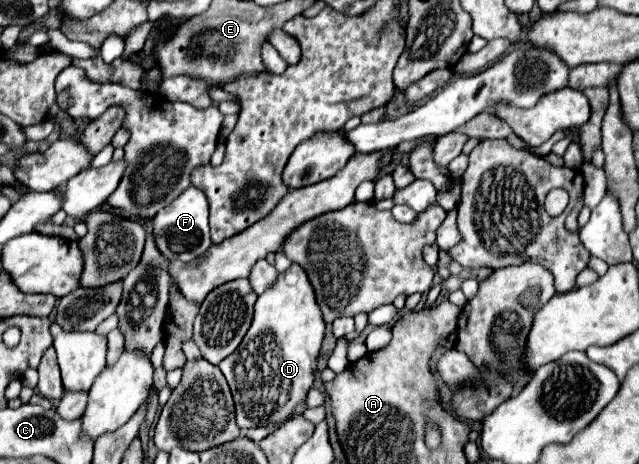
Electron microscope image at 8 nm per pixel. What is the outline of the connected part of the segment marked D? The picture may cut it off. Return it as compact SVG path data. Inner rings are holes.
M292 264L286 272L278 274L272 288L258 296L250 330L240 348L220 362L236 402L236 424L242 432L284 422L294 414L296 404L306 398L314 382L324 332L326 322L316 304L308 274L298 264Z

